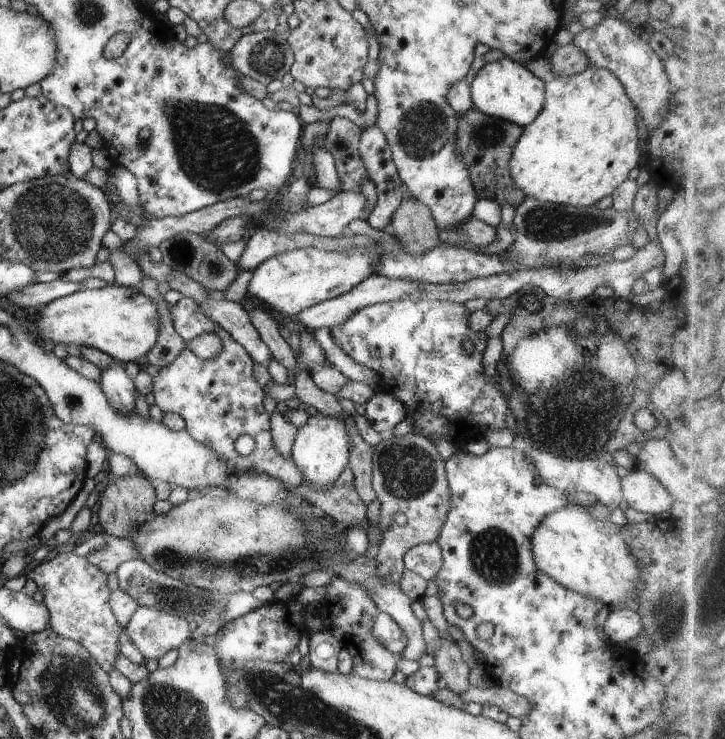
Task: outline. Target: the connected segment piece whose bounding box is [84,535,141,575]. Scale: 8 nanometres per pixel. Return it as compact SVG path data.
M108 535L105 548L84 558L88 563L91 563L101 572L108 575L114 572L120 563L134 558L140 559L141 551L136 547L135 542L132 542L130 537L118 539Z

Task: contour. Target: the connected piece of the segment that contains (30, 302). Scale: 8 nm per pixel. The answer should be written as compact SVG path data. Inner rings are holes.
M63 277L50 283L32 284L7 298L24 309L41 308L51 301L72 295L83 288L80 282L66 282Z

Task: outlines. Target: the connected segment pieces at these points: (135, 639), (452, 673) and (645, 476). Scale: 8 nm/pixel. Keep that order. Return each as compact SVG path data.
M139 606L132 614L130 621L123 628L134 647L145 659L161 659L171 650L179 647L191 638L190 626L184 618L177 618L167 611L157 610L155 607Z
M440 637L440 646L432 654L442 684L457 695L471 686L469 684L470 666L462 658L458 642L448 637Z
M637 467L630 473L621 480L624 507L652 514L654 518L665 517L674 504L672 496L643 469Z

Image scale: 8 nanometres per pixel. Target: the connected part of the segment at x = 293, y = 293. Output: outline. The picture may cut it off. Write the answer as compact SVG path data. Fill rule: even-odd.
M314 248L292 250L262 262L253 270L247 294L266 304L274 313L298 315L302 310L348 293L360 285L364 278L375 274L380 250L376 251L324 251Z

